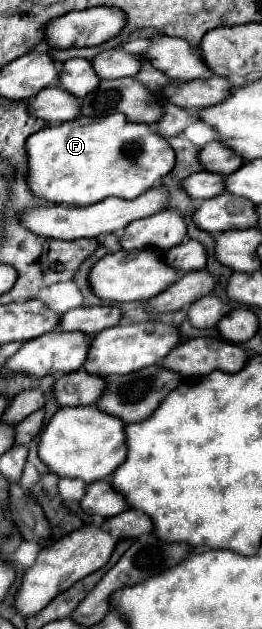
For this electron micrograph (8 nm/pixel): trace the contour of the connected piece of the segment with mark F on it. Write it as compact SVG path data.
M111 113L109 117L77 117L57 127L45 127L27 139L29 153L29 187L37 197L45 197L55 205L85 207L99 203L107 197L135 199L149 191L159 179L163 179L175 165L175 151L161 135L153 133L145 123L131 123L123 113Z

